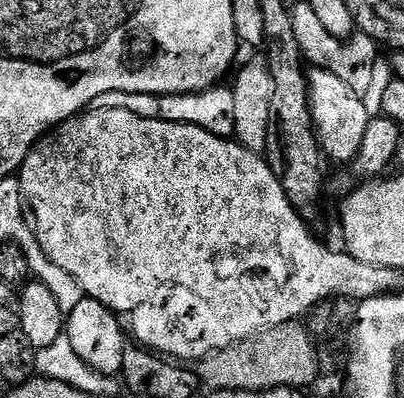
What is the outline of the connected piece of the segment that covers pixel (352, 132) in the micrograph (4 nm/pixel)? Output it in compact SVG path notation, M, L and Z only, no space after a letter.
M310 69L307 74L309 85L309 113L313 117L313 128L324 157L333 162L352 163L367 132L371 111L362 99L339 76L326 70Z

